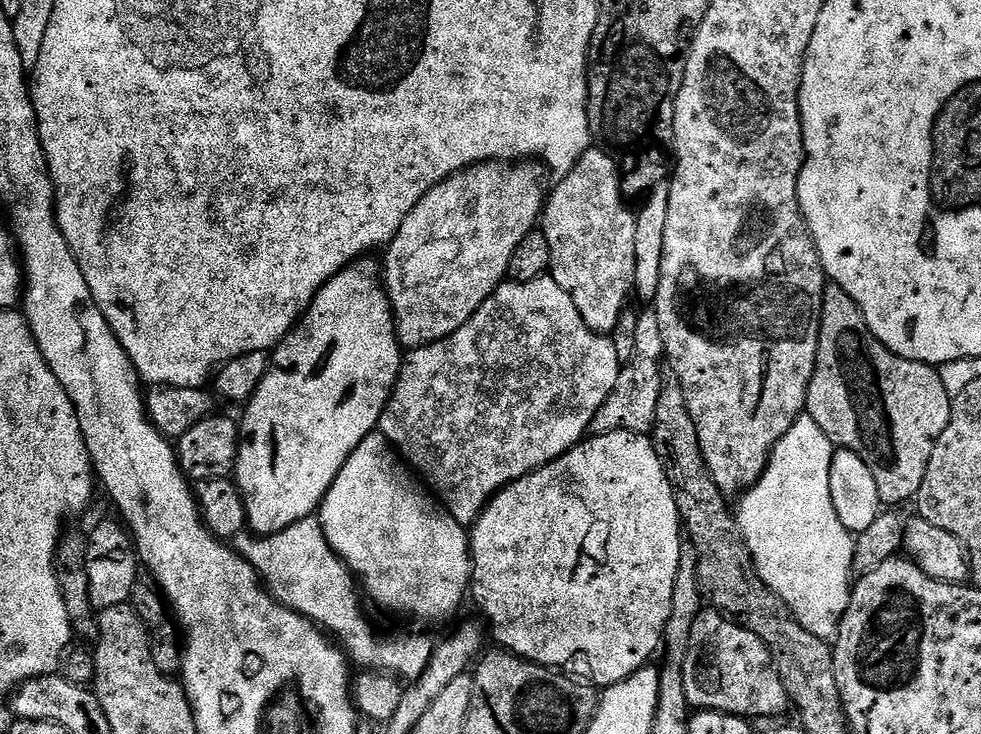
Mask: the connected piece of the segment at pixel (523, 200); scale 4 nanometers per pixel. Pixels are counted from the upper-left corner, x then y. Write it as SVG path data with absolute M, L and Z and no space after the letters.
M528 158L515 162L485 160L482 164L469 164L461 172L455 172L453 176L447 176L442 183L434 186L434 190L427 192L416 203L414 210L410 210L406 222L402 222L398 234L391 244L387 245L385 252L388 253L384 256L384 264L382 260L384 291L388 294L388 300L392 304L392 315L396 318L396 336L400 339L400 343L405 349L420 348L423 344L433 344L436 340L441 340L450 334L454 334L454 330L458 330L462 326L466 326L466 322L470 322L470 318L478 310L478 306L482 306L482 302L486 302L486 298L490 298L493 290L500 284L505 283L508 267L510 266L510 258L514 258L514 250L518 250L518 242L522 242L522 238L526 238L534 231L544 211L546 203L544 176L546 177L545 169L539 163L533 162Z

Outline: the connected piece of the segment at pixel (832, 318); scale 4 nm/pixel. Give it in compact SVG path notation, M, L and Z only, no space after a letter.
M831 282L825 283L816 369L808 383L808 393L804 403L806 414L810 418L814 418L814 422L818 422L818 426L822 426L822 434L826 434L826 438L830 438L833 446L845 448L854 454L858 454L862 458L862 462L866 462L866 466L870 466L870 474L874 474L874 482L878 486L878 498L881 505L900 506L896 504L904 504L907 500L908 503L915 501L918 490L922 486L922 478L926 478L926 466L930 466L930 454L934 454L934 446L938 442L938 438L942 438L942 430L946 430L946 426L952 417L953 399L954 397L946 390L946 386L942 386L939 367L923 364L922 362L914 362L910 358L902 358L898 354L894 354L872 333L870 326L866 326L866 318L858 310L854 298L850 298L850 294L846 294L846 290L842 290L842 286Z

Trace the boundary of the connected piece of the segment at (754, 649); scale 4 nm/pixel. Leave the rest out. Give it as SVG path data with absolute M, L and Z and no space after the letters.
M701 611L694 622L688 643L684 677L686 678L686 698L689 705L696 710L728 712L731 716L753 718L752 716L776 716L779 712L789 711L790 708L786 686L782 686L782 678L762 638L750 634L750 630L746 630L735 620L726 618L723 612Z

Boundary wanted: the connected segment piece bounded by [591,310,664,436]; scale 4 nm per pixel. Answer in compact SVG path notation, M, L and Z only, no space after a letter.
M641 311L635 331L635 349L631 361L621 367L618 382L606 398L606 402L598 410L592 420L591 431L597 436L607 432L639 432L651 433L654 426L654 413L658 410L658 394L662 390L662 357L664 356L664 343L662 330L658 330L658 318L655 311Z

